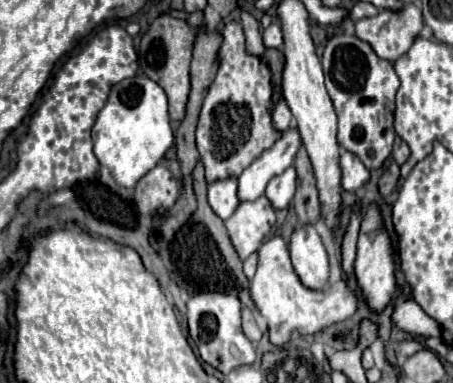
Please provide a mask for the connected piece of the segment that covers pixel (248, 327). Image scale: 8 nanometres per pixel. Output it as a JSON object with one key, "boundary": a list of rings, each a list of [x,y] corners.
{"boundary":[[[243,306],[243,332],[251,342],[259,342],[261,340],[261,330],[255,324],[255,318],[251,314],[251,310],[247,306]]]}

